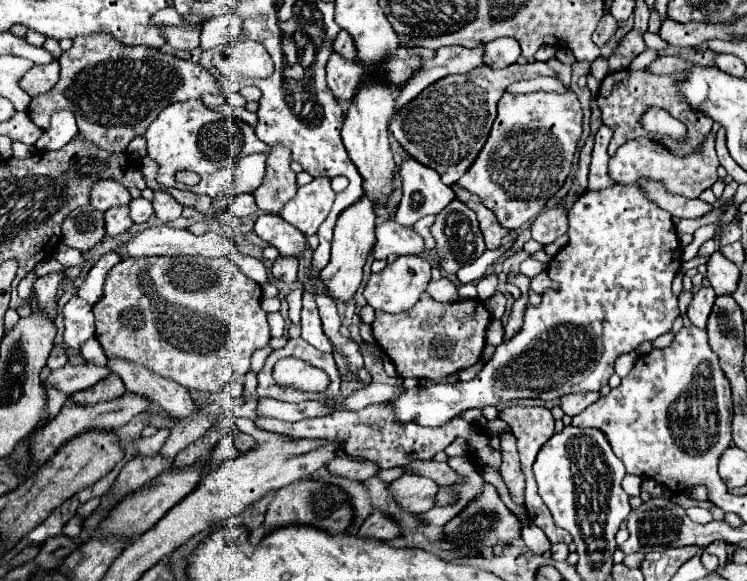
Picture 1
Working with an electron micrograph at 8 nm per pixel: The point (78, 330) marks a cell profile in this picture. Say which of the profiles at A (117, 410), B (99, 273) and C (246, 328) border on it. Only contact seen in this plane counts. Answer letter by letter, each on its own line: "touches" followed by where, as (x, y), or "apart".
A: apart
B: touches (85, 300)
C: touches (94, 320)

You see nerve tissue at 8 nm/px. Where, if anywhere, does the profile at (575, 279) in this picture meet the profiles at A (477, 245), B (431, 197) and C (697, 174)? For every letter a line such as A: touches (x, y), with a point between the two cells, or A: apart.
A: apart
B: apart
C: touches (625, 184)

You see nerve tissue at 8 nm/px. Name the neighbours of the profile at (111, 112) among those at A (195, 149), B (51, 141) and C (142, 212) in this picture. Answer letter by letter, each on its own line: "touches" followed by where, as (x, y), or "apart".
A: touches (169, 106)
B: touches (70, 112)
C: apart

